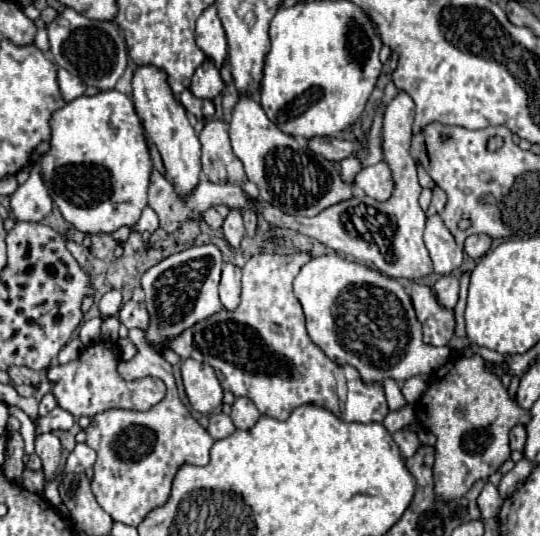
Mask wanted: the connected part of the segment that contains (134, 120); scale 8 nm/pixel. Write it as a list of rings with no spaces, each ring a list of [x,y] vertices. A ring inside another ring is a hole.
[[[98,92],[96,96],[80,96],[56,110],[52,120],[50,152],[40,158],[40,172],[50,188],[54,204],[66,222],[84,234],[112,234],[122,226],[134,226],[148,206],[148,186],[152,174],[152,158],[144,136],[142,122],[132,100],[122,92]]]

